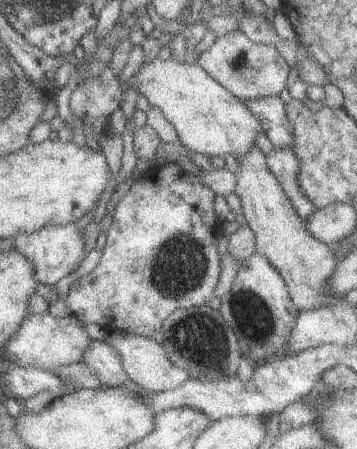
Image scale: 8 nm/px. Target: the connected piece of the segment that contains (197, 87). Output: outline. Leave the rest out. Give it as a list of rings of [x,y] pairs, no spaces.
[[[158,57],[156,60],[144,62],[129,82],[138,87],[152,106],[160,107],[166,113],[170,122],[178,129],[181,143],[193,151],[209,154],[211,157],[225,157],[226,154],[231,154],[237,159],[243,158],[254,149],[256,140],[263,131],[260,119],[252,112],[252,108],[248,108],[240,97],[230,92],[199,64],[183,63],[176,58],[162,60]]]

